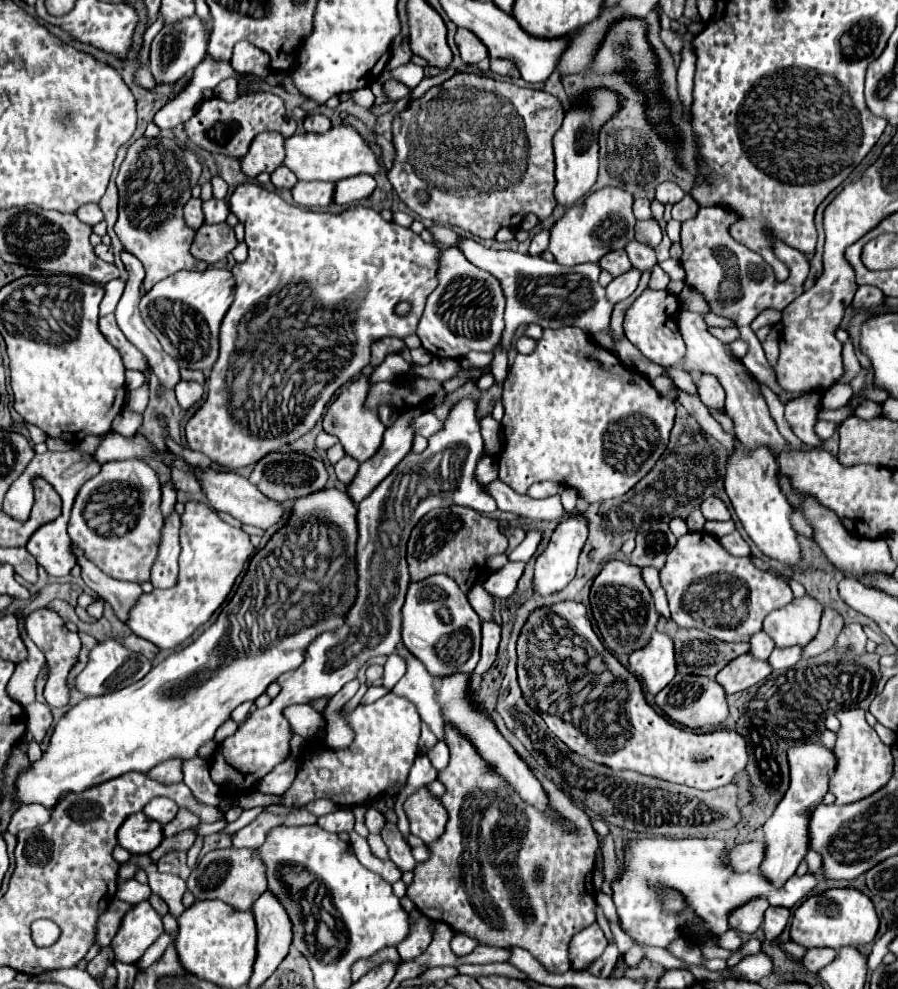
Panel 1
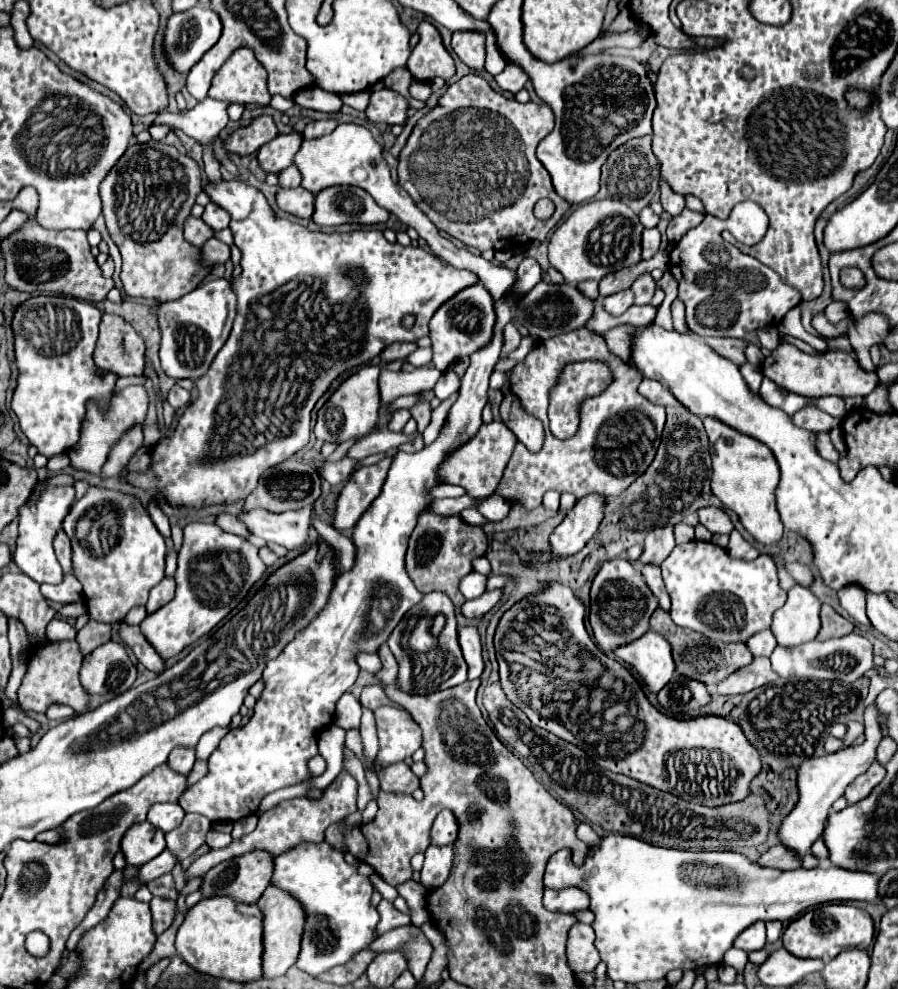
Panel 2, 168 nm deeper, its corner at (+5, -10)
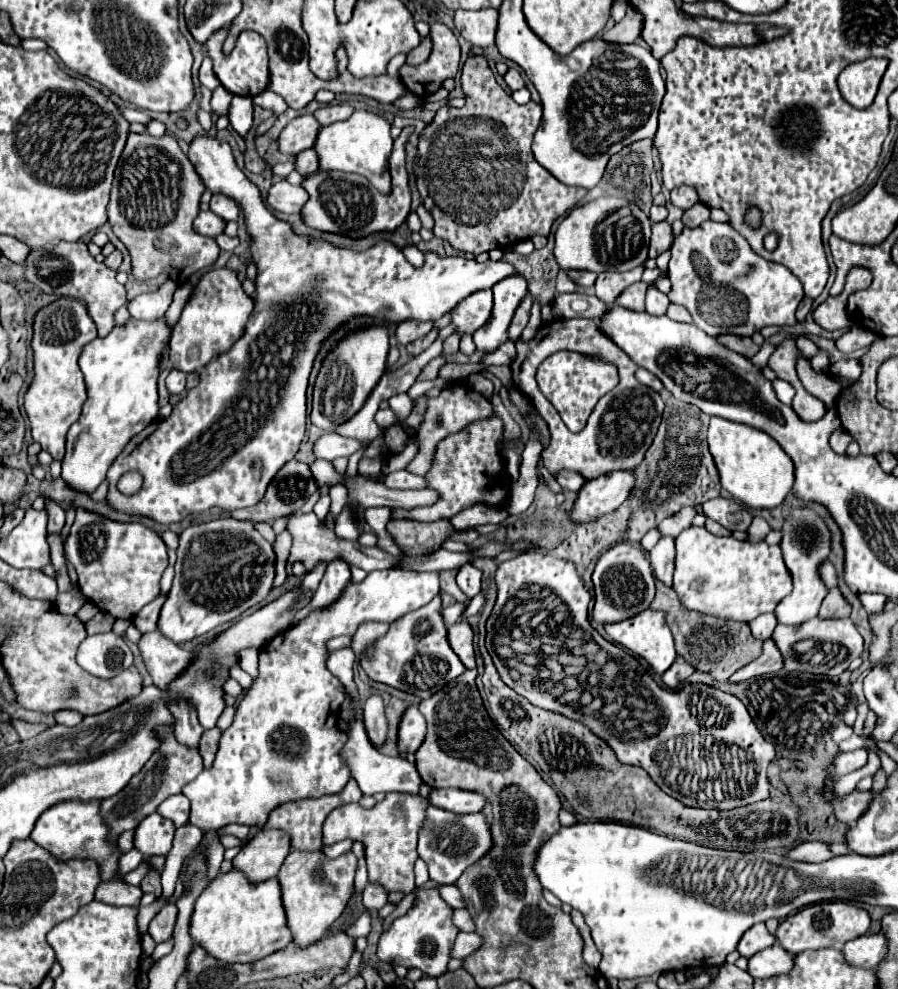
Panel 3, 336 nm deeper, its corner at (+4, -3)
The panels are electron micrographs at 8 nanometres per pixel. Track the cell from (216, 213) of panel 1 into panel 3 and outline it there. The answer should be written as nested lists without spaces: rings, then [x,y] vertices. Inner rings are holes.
[[[215,194],[211,198],[211,212],[215,212],[219,218],[223,218],[225,222],[229,220],[237,220],[239,216],[239,208],[237,208],[237,202],[227,198],[227,196],[221,196],[221,194]]]

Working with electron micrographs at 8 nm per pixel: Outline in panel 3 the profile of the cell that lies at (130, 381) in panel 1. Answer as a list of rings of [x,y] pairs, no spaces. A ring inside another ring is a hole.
[[[131,318],[127,326],[113,328],[105,338],[95,338],[83,348],[79,366],[85,374],[87,402],[79,420],[67,434],[67,454],[63,458],[61,476],[69,486],[87,494],[95,492],[125,444],[145,426],[155,422],[159,412],[159,356],[167,340],[169,328],[165,318],[153,322]]]

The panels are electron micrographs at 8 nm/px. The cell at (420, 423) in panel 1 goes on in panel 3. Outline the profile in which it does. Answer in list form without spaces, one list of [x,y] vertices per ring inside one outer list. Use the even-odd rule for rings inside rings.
[[[325,432],[317,442],[315,442],[315,456],[323,460],[335,460],[335,458],[349,458],[357,450],[361,450],[365,444],[361,440],[345,438],[339,436],[337,432]]]

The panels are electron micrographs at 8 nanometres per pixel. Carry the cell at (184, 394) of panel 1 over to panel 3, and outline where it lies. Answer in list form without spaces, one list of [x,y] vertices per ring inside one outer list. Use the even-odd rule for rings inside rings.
[[[171,370],[169,376],[167,376],[167,390],[169,390],[169,394],[181,394],[185,390],[185,378],[187,378],[187,374]]]

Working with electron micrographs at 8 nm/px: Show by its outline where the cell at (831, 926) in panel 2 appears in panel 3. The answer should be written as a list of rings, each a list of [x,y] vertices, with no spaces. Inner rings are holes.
[[[833,900],[833,902],[819,902],[819,904],[811,904],[803,910],[799,910],[797,914],[785,918],[775,936],[779,938],[781,946],[785,950],[789,950],[791,954],[799,954],[799,952],[805,952],[805,950],[819,950],[819,948],[835,948],[835,950],[841,950],[845,946],[845,942],[853,940],[853,938],[859,938],[863,934],[869,932],[869,912],[855,906],[855,904],[849,904],[849,902],[843,902],[843,900]]]

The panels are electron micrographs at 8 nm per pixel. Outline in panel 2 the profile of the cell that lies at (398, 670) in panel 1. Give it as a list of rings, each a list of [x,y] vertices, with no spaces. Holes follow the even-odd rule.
[[[360,653],[356,655],[356,665],[362,669],[362,671],[378,671],[380,669],[380,659],[378,655],[368,655],[368,653]]]

